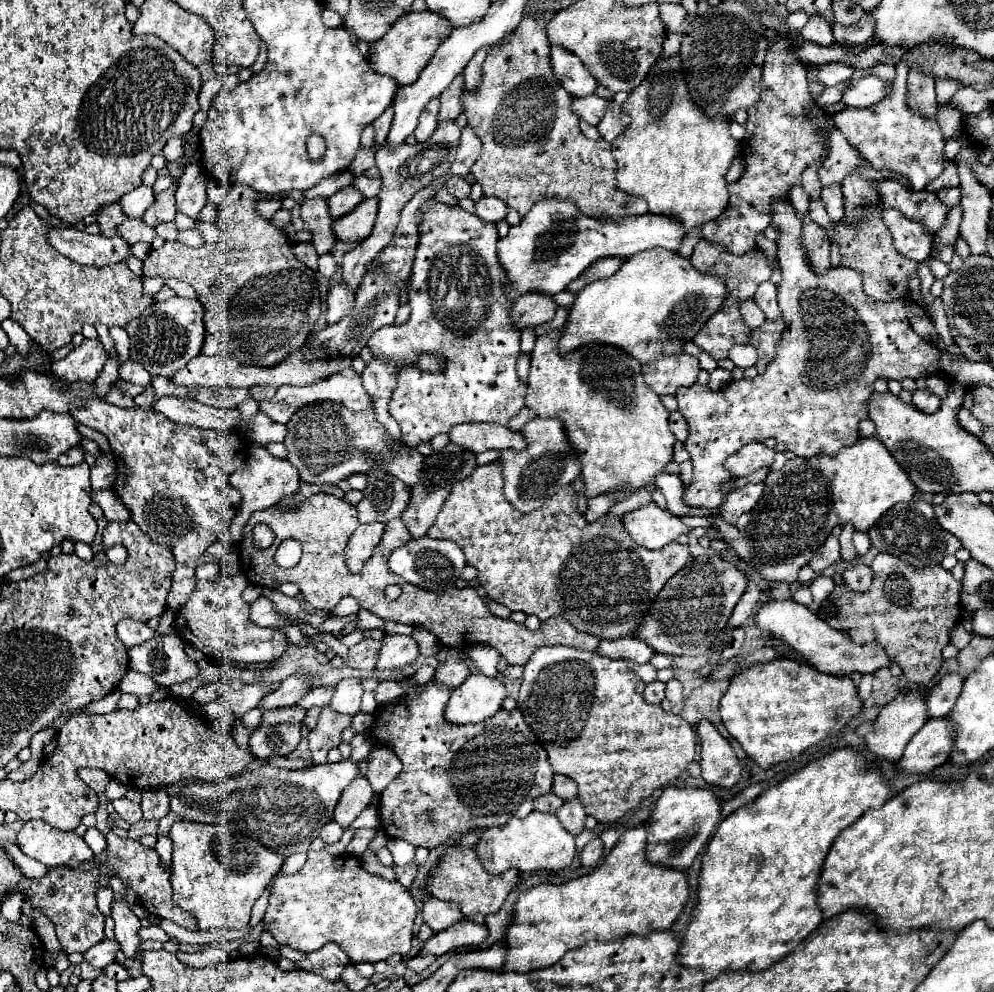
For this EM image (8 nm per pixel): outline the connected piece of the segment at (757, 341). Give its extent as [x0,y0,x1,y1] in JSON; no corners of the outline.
[750,318,784,372]

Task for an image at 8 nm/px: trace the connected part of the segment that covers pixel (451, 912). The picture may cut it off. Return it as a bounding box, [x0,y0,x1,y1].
[422,896,462,932]

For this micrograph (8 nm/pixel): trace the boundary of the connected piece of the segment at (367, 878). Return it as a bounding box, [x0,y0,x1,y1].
[258,850,418,964]

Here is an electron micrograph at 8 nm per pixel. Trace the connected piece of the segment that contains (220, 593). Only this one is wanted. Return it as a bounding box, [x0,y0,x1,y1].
[174,576,288,662]

